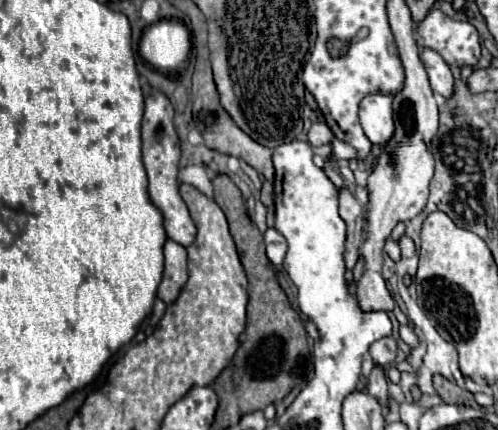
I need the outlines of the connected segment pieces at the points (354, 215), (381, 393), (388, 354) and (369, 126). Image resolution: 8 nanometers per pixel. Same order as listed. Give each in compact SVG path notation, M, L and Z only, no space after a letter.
M347 189L341 191L339 195L339 215L347 225L347 249L345 249L345 281L347 285L353 283L353 267L359 259L357 249L361 245L363 239L363 205L359 205L359 201L355 199L355 195L351 195Z
M375 367L375 371L369 377L369 393L383 405L383 409L389 407L389 393L387 393L387 381L385 375L379 367Z
M385 337L385 339L381 339L381 341L375 341L375 343L371 345L369 353L371 353L371 357L373 357L373 361L375 361L377 365L391 363L391 361L395 361L395 357L397 357L397 343L395 343L393 337Z
M387 95L365 97L359 105L359 121L365 131L365 137L373 145L385 145L395 133L391 97Z

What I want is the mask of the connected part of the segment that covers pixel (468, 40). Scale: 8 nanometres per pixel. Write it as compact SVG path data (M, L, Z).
M431 9L415 33L420 47L437 51L451 67L473 67L481 57L477 29L471 23L447 17L439 9Z

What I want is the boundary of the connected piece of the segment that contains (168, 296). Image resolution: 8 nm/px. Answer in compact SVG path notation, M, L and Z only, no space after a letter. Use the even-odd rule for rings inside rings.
M167 239L165 241L165 273L163 281L157 289L157 297L167 305L173 303L187 281L187 251L179 243Z

